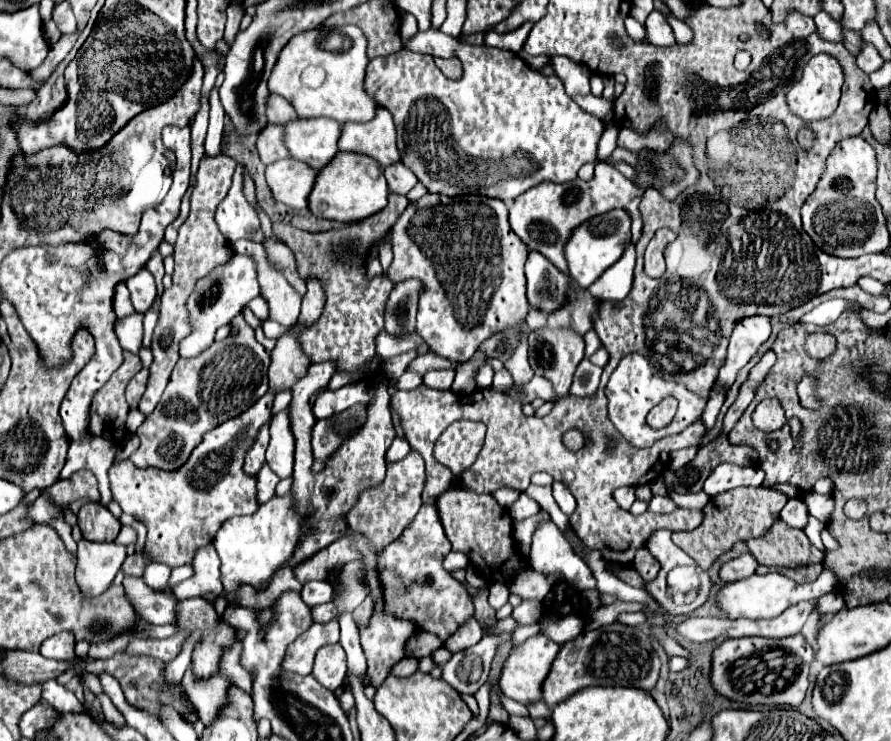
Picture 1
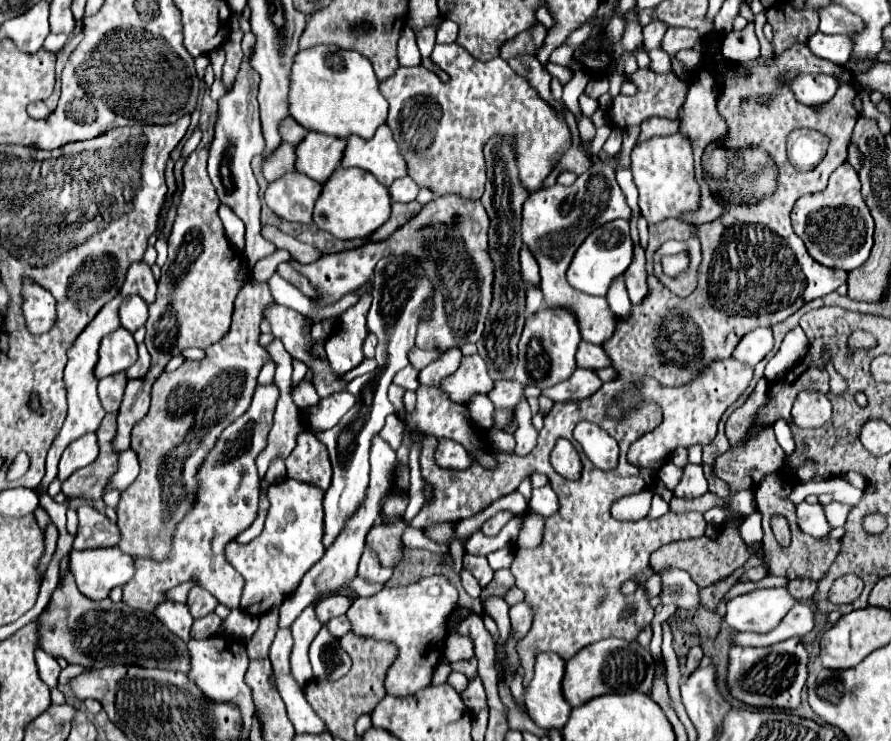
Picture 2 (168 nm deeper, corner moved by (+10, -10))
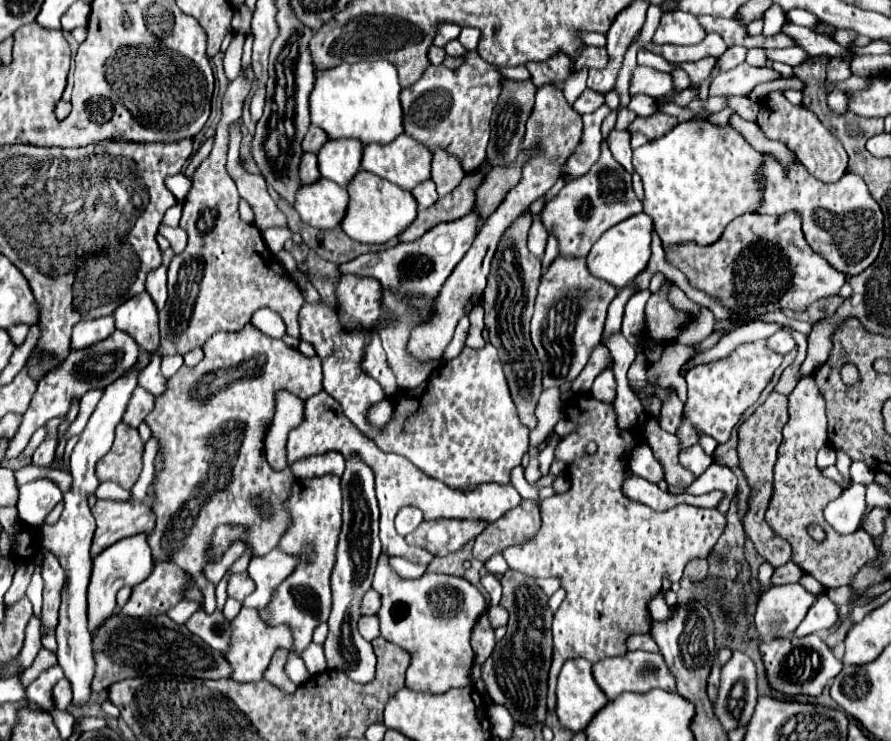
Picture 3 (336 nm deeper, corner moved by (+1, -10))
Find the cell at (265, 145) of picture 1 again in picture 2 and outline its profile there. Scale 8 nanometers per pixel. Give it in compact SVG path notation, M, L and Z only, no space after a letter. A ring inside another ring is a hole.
M282 143L270 157L264 159L264 163L262 163L264 177L268 181L276 181L282 175L286 175L288 171L296 171L294 161L296 161L296 147L290 143Z

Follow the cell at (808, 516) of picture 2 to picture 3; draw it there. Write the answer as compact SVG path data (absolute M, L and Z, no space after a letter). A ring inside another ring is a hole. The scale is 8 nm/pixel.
M851 485L843 495L833 499L825 507L825 519L827 523L841 535L853 533L859 525L861 515L865 513L865 487L863 485Z

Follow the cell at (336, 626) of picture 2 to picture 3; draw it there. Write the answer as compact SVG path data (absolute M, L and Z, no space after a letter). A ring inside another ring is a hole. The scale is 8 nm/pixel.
M375 615L361 617L359 623L357 623L357 629L359 629L361 637L367 639L367 641L373 641L375 637L379 637L379 623L377 623L377 617Z

